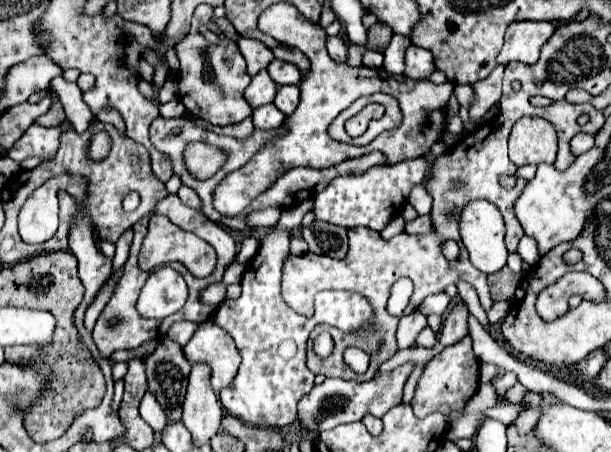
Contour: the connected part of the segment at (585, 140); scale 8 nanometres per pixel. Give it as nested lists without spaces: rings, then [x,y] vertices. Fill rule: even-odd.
[[[579,133],[571,139],[571,151],[575,155],[581,155],[585,151],[589,151],[593,147],[593,141],[595,141],[595,135],[589,135],[589,133]]]

